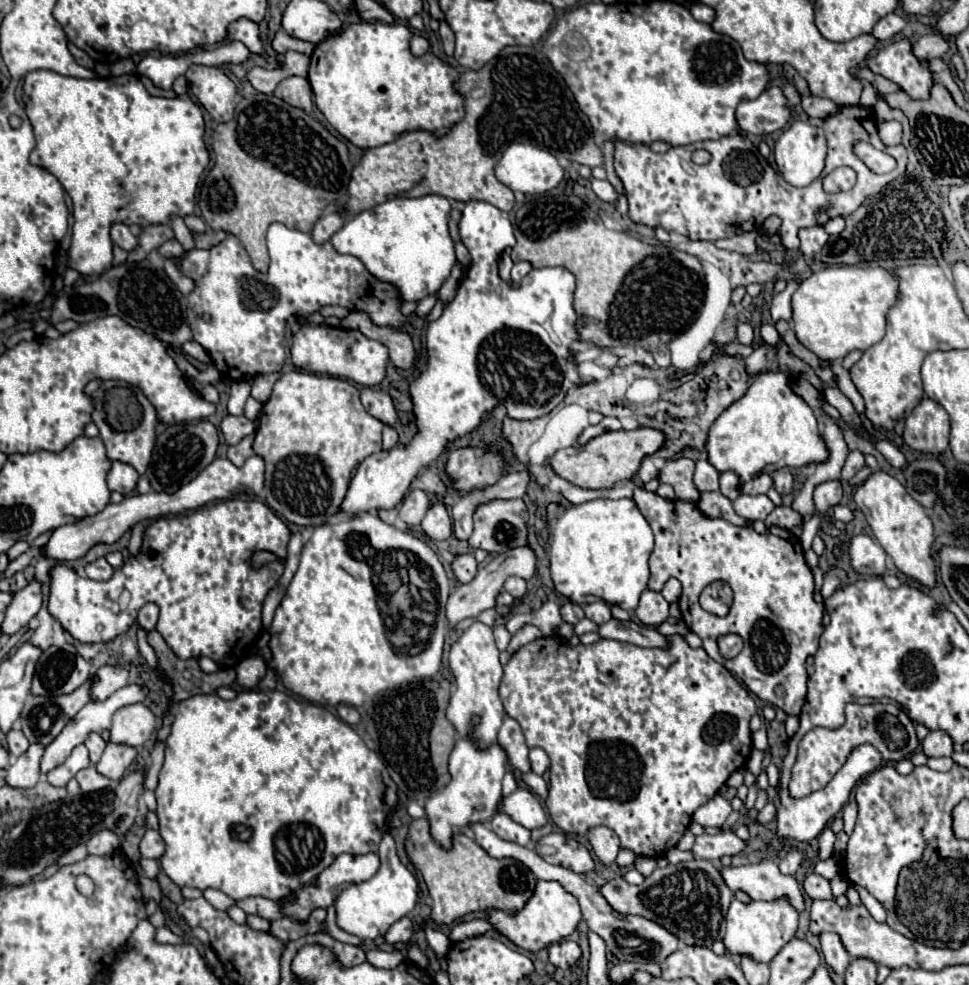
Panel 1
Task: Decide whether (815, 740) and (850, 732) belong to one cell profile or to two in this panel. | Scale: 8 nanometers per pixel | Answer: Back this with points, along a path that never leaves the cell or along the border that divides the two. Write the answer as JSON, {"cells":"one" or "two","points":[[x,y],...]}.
{"cells":"one","points":[[817,743]]}

